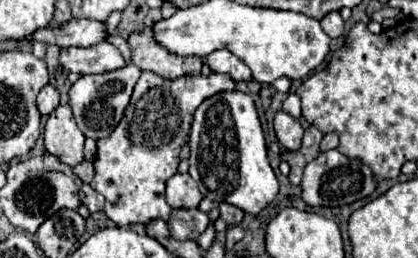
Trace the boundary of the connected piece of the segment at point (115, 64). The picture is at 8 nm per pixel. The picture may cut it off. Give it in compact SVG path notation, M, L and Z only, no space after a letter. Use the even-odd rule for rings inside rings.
M107 41L95 47L67 47L61 51L59 57L61 65L69 73L77 75L95 75L115 71L125 65L119 49Z

